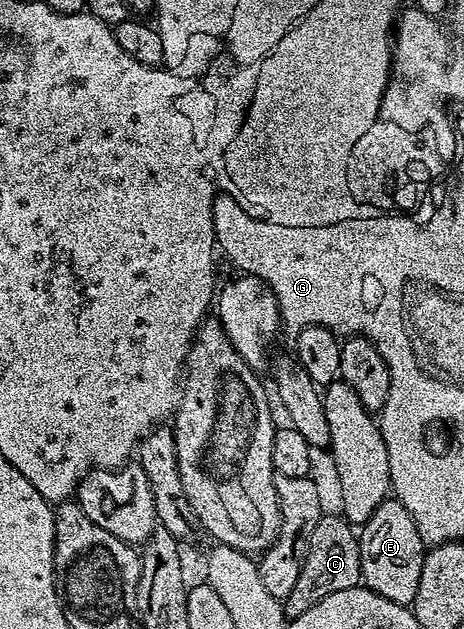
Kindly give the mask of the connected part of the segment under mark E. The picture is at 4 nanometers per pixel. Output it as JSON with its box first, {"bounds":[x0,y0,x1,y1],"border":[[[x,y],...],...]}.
{"bounds":[360,496,427,607],"border":[[[392,496],[375,508],[375,512],[360,527],[361,579],[365,589],[383,596],[400,606],[412,607],[415,592],[419,592],[419,576],[427,549],[424,540],[411,520],[411,512]]]}

